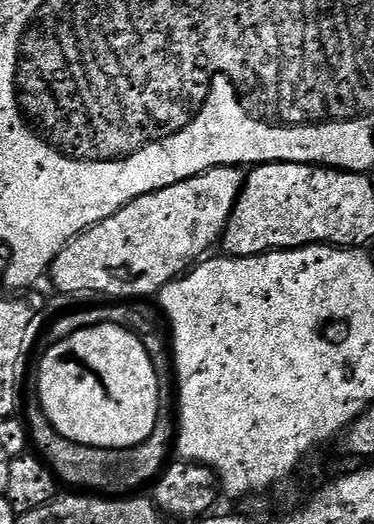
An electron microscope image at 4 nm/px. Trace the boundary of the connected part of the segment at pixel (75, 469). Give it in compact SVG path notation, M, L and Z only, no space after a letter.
M100 302L97 308L80 308L77 312L68 312L56 321L49 323L46 328L46 340L49 345L65 340L80 328L88 328L91 324L117 324L128 328L144 343L150 354L150 362L154 362L158 382L160 383L160 413L158 422L154 426L154 434L146 438L138 446L129 448L95 448L74 442L62 434L50 422L44 413L39 399L32 398L27 401L26 423L30 444L38 453L41 460L51 468L57 481L73 484L73 489L87 490L92 494L132 494L143 484L151 485L159 477L173 455L176 437L178 435L178 381L174 367L174 357L170 347L170 336L166 331L165 321L155 307L147 308L144 302Z

